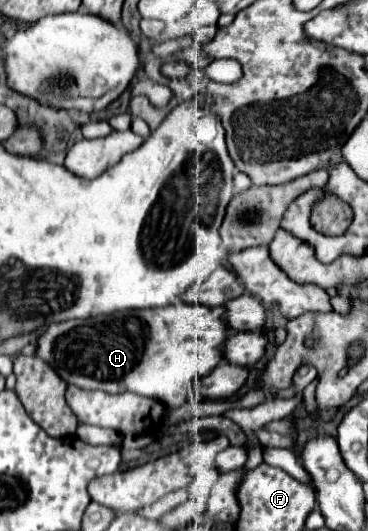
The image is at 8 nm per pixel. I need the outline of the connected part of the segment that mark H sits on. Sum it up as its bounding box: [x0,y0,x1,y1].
[35,302,229,408]

